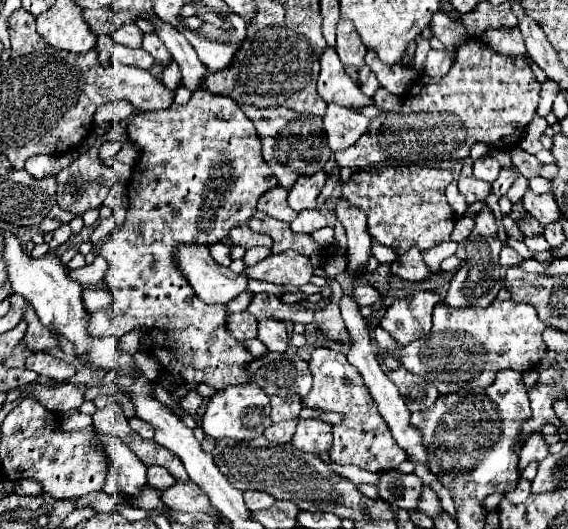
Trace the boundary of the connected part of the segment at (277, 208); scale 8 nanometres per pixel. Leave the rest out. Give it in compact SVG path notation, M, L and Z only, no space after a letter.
M281 185L269 189L261 199L259 199L259 205L257 209L279 219L279 221L293 221L297 217L297 213L287 205L287 195L289 191L283 189Z

